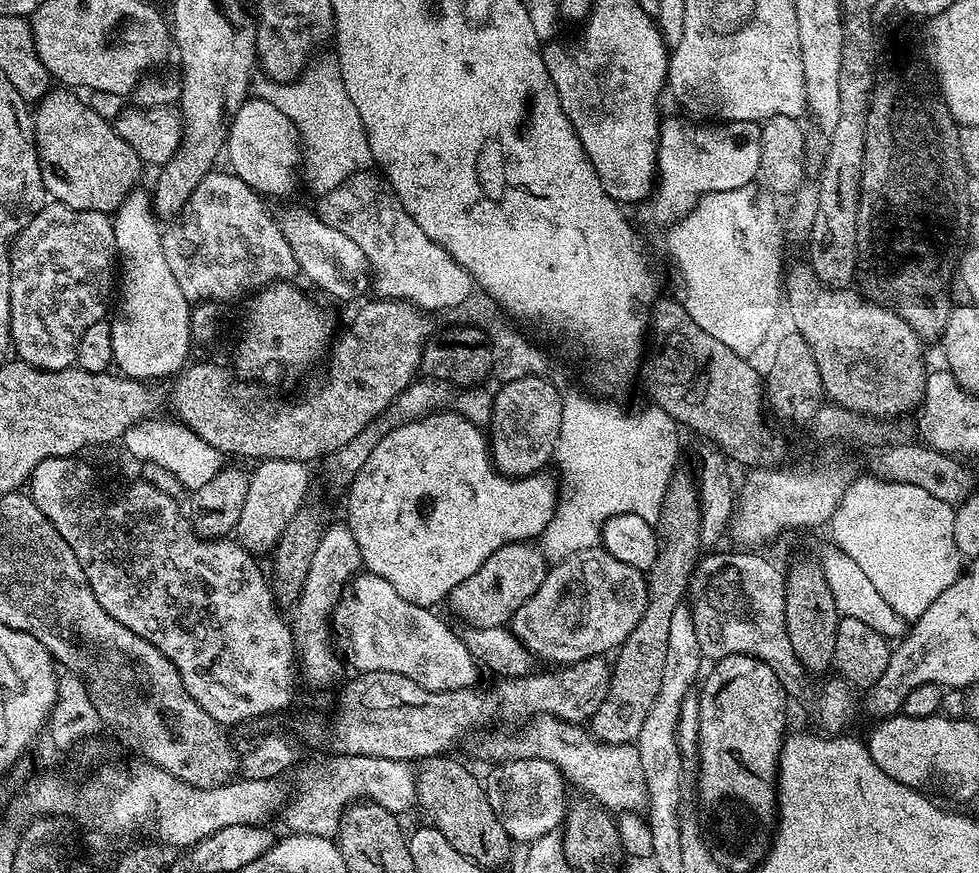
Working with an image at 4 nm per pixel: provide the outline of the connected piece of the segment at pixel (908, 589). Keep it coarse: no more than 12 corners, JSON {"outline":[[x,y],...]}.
{"outline":[[879,478],[835,547],[915,622],[962,575],[953,505]]}

